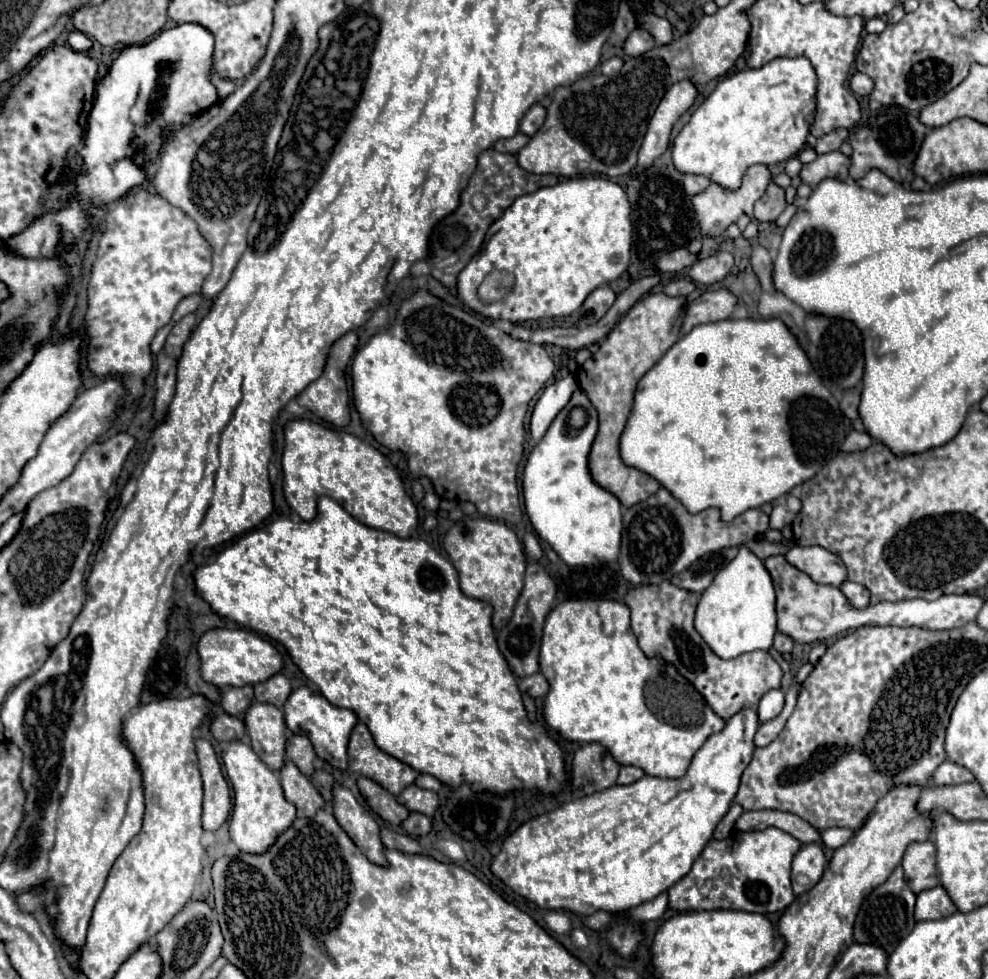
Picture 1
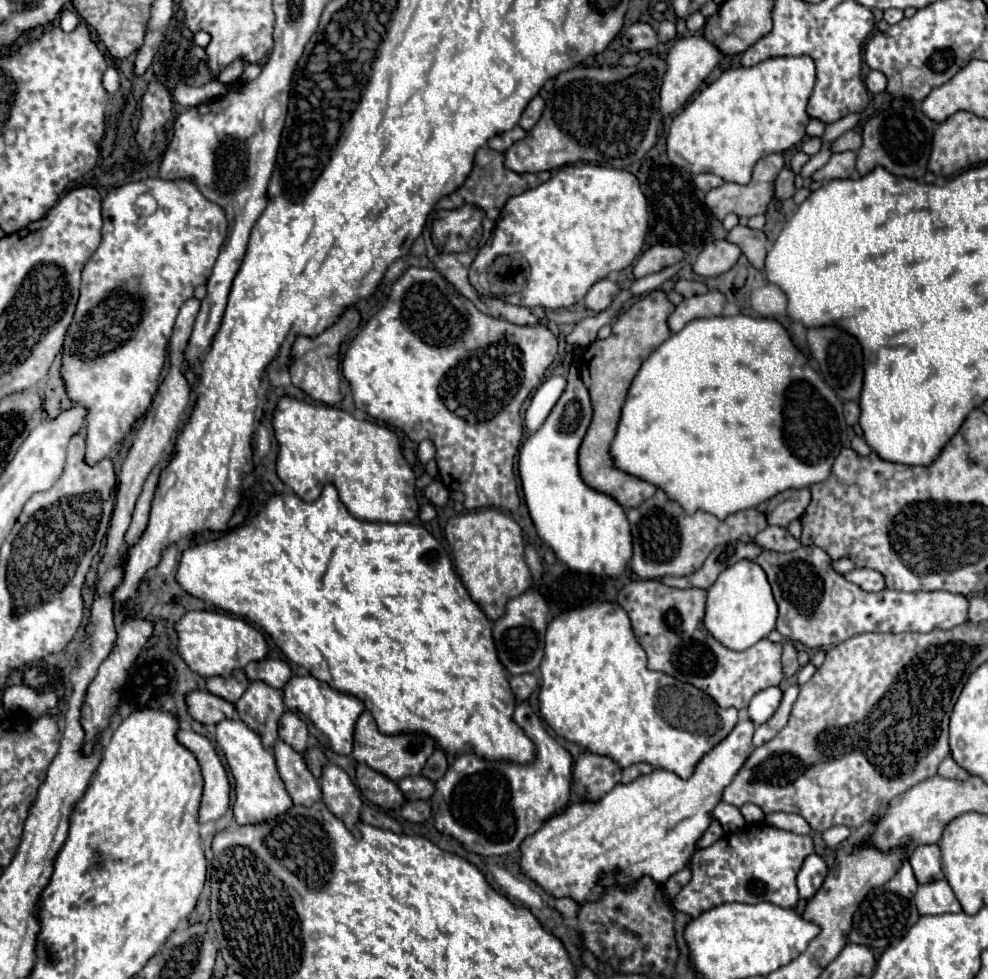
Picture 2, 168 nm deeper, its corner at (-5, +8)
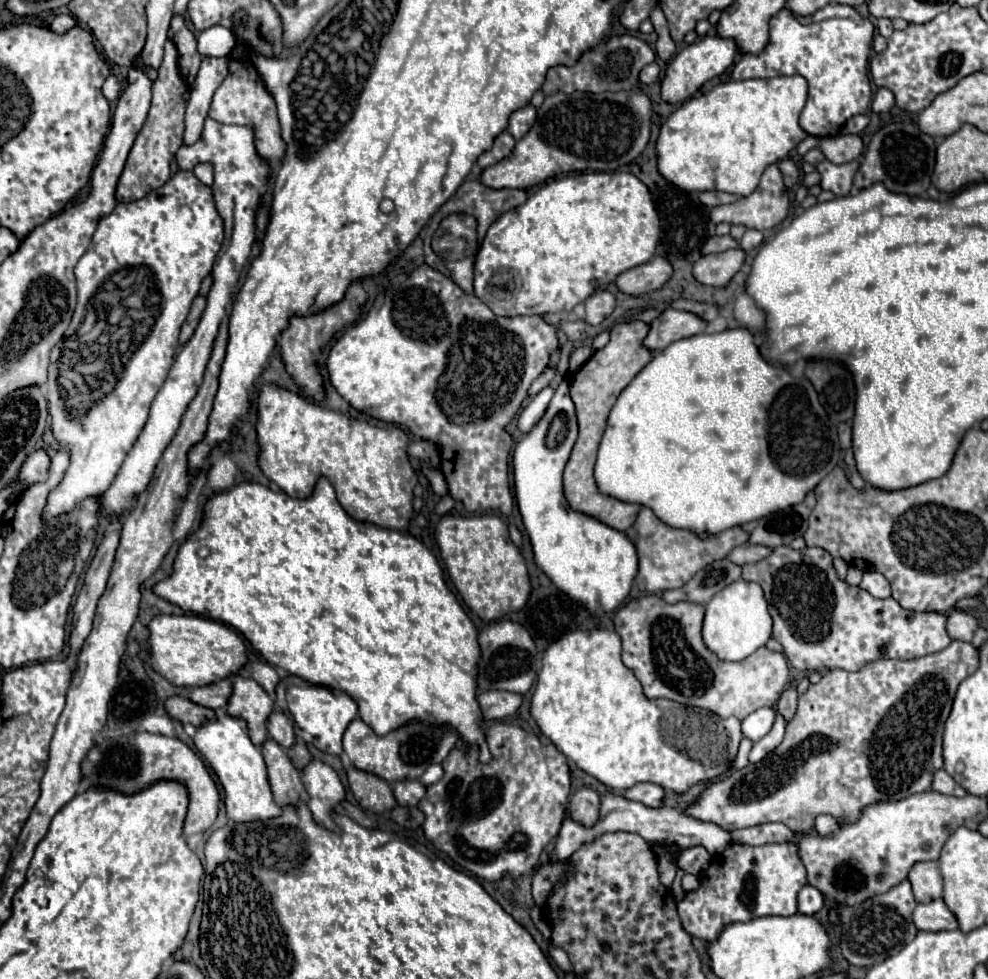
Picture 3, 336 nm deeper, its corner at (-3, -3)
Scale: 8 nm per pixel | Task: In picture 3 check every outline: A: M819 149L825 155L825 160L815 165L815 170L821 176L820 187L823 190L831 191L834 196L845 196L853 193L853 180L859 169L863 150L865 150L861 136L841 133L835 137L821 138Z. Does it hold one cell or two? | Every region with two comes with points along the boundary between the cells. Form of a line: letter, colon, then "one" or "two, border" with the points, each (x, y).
A: two, border (825, 160), (827, 159), (836, 164), (855, 159), (859, 161)

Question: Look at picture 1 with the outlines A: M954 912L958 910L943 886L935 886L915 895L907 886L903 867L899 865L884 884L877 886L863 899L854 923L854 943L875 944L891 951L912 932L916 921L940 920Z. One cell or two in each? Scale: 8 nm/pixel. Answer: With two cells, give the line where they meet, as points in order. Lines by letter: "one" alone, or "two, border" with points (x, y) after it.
A: two, border (916, 895), (913, 906), (915, 921)

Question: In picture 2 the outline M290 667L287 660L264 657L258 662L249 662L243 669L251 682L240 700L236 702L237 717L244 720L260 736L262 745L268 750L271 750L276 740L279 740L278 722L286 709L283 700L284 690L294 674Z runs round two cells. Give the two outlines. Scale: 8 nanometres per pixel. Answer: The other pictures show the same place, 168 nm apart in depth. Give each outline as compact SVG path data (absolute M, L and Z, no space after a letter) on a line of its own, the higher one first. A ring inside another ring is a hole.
M264 657L258 662L249 662L243 672L250 681L261 680L276 690L284 691L290 677L294 674L290 667L287 660Z
M252 680L236 702L237 717L244 720L261 738L264 748L271 750L279 740L278 722L286 709L284 691L261 680Z

